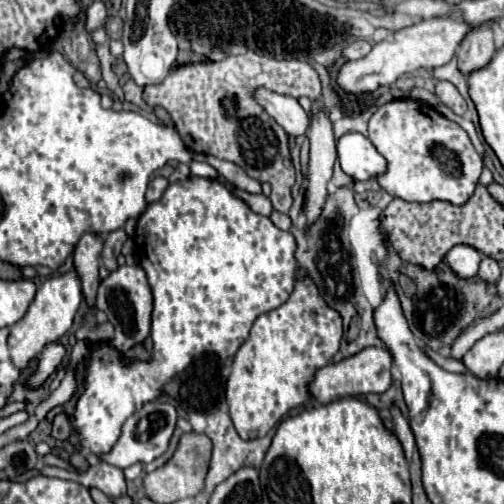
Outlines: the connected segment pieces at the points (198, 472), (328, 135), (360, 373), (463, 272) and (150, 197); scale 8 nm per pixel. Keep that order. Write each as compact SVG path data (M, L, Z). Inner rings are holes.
M184 433L178 441L178 449L174 451L172 459L166 461L156 471L142 475L142 487L146 497L152 499L154 503L174 503L178 499L198 495L204 487L204 477L210 465L210 453L212 441L204 433Z
M324 109L312 115L308 139L310 139L310 167L306 181L306 191L308 191L306 215L310 225L318 219L322 211L322 205L328 195L326 185L332 177L332 165L336 161L336 139L332 133L332 123Z
M366 347L364 351L360 351L348 359L320 367L320 371L316 371L316 375L312 377L308 391L310 391L312 399L318 403L330 403L330 401L346 397L346 395L354 397L354 395L368 395L368 393L384 393L392 383L390 367L392 367L392 355L388 353L388 349Z
M464 243L452 247L452 251L448 251L446 255L448 259L448 265L454 269L456 275L464 277L464 279L470 279L478 273L478 265L480 265L480 251L476 251L474 247L468 247Z
M154 177L150 183L148 183L148 191L146 191L146 203L154 203L162 197L162 193L166 191L168 187L168 179L166 177Z

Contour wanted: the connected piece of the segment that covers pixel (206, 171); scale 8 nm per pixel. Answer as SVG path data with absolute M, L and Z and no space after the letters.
M192 161L190 163L190 171L192 171L192 175L198 175L198 177L208 177L208 179L216 179L218 177L218 173L210 165L206 165L206 163Z

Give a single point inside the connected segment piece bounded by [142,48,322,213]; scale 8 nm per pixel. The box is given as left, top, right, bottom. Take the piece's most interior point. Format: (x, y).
(212, 106)

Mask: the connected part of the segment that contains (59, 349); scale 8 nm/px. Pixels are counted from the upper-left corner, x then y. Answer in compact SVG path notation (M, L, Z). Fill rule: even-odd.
M50 343L50 345L46 345L46 349L38 355L38 361L40 361L40 363L38 363L38 371L36 371L36 375L32 375L30 385L32 385L32 387L40 385L50 373L54 373L54 371L60 367L62 359L64 359L64 347L62 347L60 343Z

